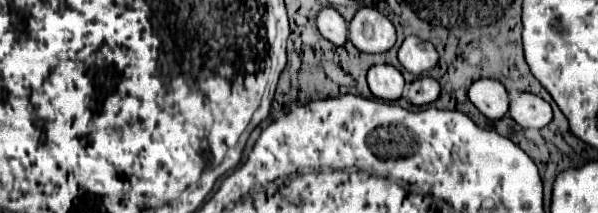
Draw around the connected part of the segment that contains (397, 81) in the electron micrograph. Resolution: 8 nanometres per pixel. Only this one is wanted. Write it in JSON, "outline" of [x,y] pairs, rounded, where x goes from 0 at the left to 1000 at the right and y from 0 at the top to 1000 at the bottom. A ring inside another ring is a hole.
{"outline":[[[627,305],[614,343],[617,418],[627,455],[644,474],[664,474],[674,446],[674,352],[654,305]]]}

